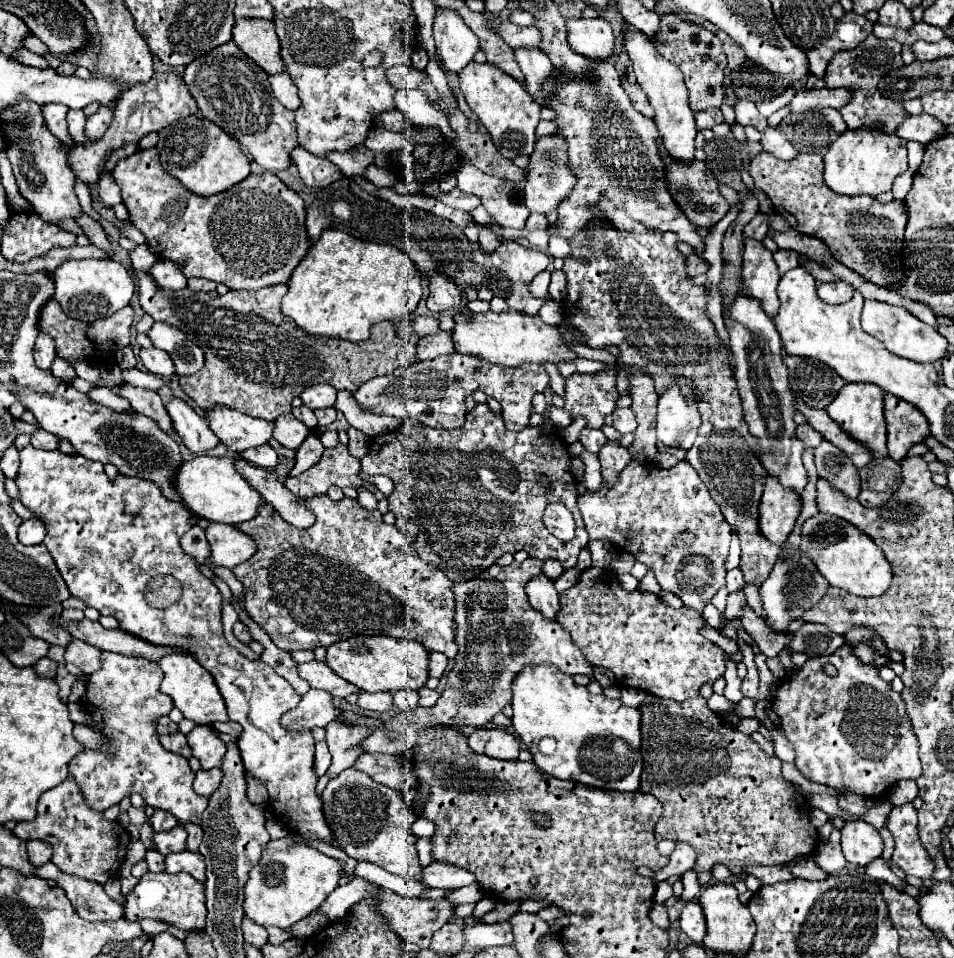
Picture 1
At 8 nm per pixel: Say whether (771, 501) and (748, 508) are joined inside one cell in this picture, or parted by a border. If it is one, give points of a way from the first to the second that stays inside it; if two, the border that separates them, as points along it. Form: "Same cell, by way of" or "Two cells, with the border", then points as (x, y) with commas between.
Two cells, with the border (763, 482), (764, 490), (759, 506), (760, 533), (763, 533), (764, 537), (768, 538), (768, 541), (771, 541), (776, 545), (784, 547)

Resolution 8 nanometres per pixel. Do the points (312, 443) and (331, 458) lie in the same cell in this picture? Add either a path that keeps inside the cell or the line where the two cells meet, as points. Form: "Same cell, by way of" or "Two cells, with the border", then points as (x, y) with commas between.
Two cells, with the border (289, 476), (293, 478), (299, 477), (310, 467), (316, 465), (320, 461), (325, 448)

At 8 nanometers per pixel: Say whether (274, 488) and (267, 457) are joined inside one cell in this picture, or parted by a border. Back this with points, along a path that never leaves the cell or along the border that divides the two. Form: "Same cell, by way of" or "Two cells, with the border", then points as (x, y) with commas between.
Two cells, with the border (239, 458), (244, 459), (244, 461), (247, 461), (252, 465), (256, 465), (256, 467), (271, 470)

